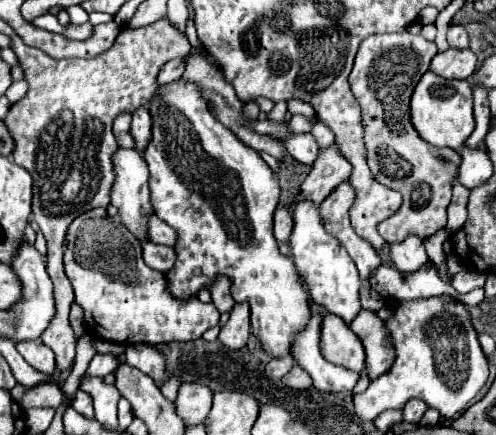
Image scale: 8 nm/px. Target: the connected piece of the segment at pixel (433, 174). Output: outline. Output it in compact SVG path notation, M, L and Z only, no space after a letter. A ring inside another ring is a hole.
M382 33L382 35L370 35L358 49L354 69L350 73L350 89L354 93L354 99L360 103L362 111L362 125L364 125L364 147L366 147L366 159L368 167L374 175L374 179L398 193L402 193L404 203L402 207L384 219L378 225L378 233L386 237L388 243L402 241L408 233L418 233L422 239L432 235L434 231L442 229L446 225L446 207L452 199L452 179L458 173L460 165L460 155L454 149L448 147L432 147L426 145L416 133L414 127L410 125L410 113L408 113L408 103L410 95L420 81L420 77L428 71L428 65L432 57L438 53L436 43L426 41L420 35L410 35L410 33Z

